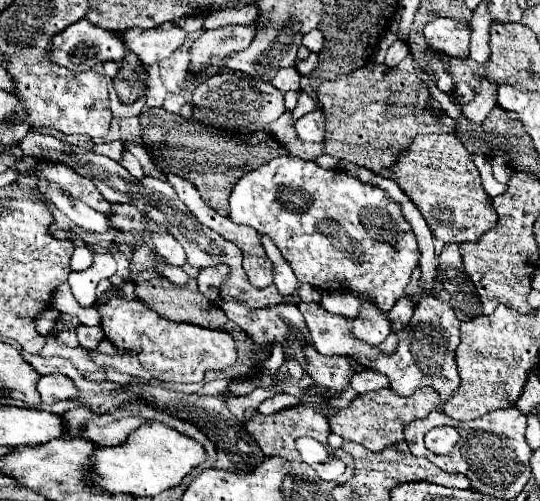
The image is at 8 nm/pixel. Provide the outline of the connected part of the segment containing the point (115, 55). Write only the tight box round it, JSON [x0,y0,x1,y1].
[48,18,128,72]

